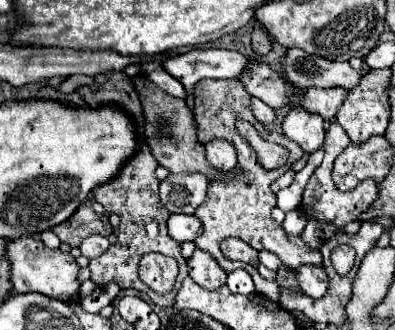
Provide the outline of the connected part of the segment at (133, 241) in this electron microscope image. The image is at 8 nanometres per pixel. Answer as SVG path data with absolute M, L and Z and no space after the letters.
M145 142L141 144L141 150L137 152L137 156L133 156L133 160L129 160L129 164L125 164L125 168L121 170L121 176L117 176L117 180L103 184L101 188L93 190L93 200L103 204L107 208L107 214L117 214L121 218L119 224L119 234L117 234L117 244L109 246L109 250L105 254L101 254L99 258L93 258L89 262L89 270L91 270L91 280L99 286L107 284L107 282L117 282L121 289L133 288L144 292L157 304L157 306L173 306L173 302L169 304L169 296L161 296L144 284L138 276L138 264L143 254L149 252L159 252L165 256L173 256L179 264L179 274L175 280L175 286L169 294L175 294L177 288L181 286L183 278L187 276L187 262L181 256L181 248L177 242L169 240L167 236L167 218L171 216L171 212L161 204L159 200L159 180L155 176L155 168L157 168L157 160L153 158L149 146L145 146Z

